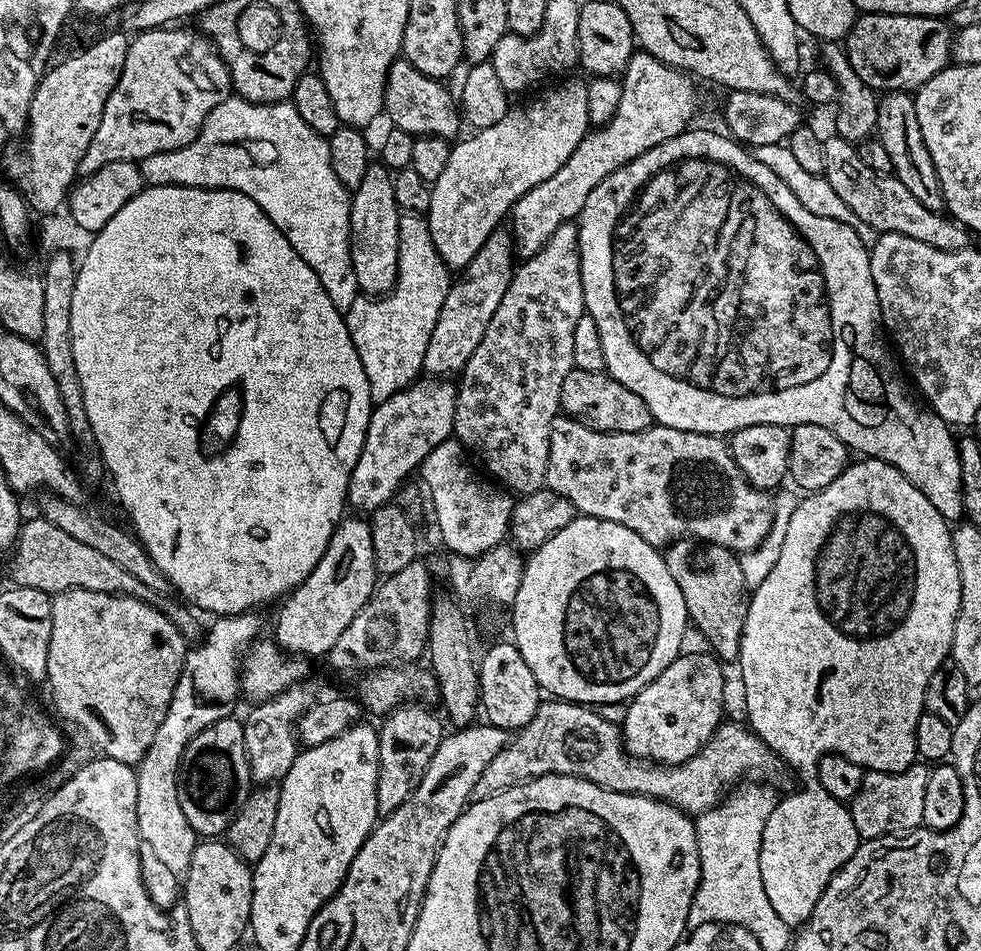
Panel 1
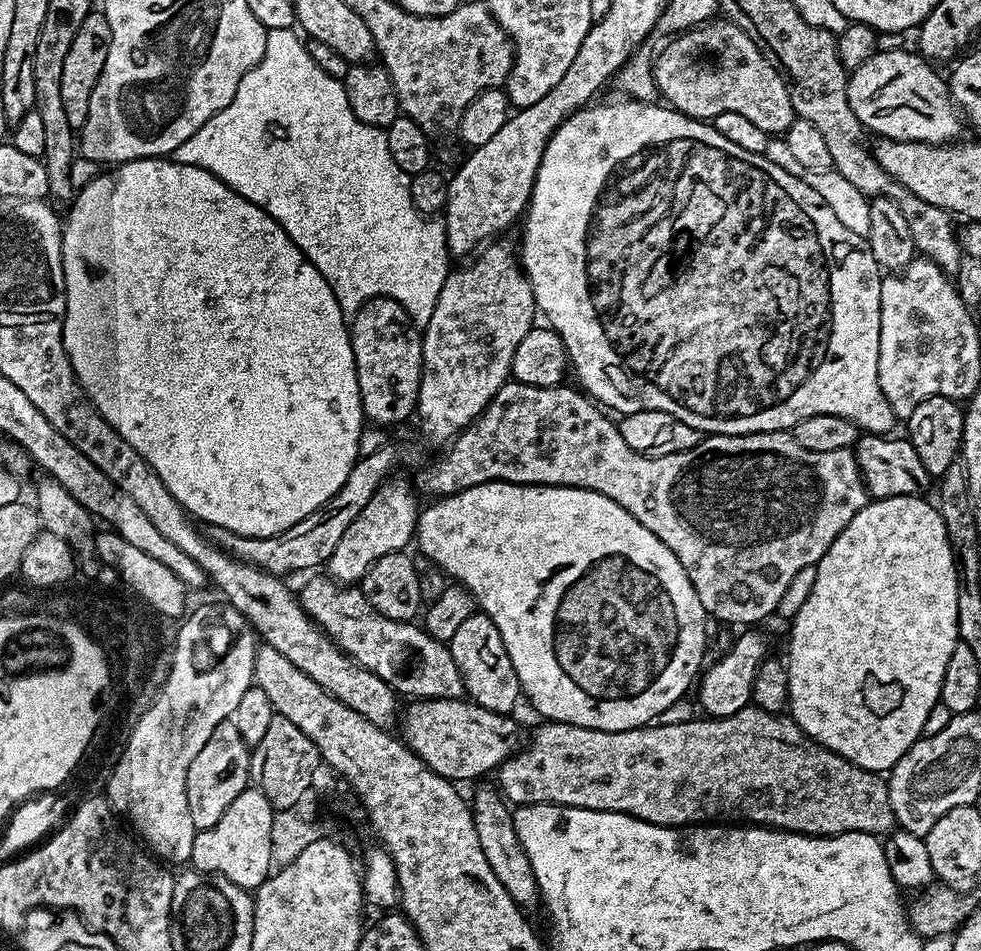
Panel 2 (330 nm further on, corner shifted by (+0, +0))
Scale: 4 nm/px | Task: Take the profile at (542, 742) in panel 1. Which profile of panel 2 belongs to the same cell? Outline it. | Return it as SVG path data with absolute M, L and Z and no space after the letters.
M749 706L738 710L738 714L730 714L729 716L714 716L711 718L703 718L704 720L680 720L677 724L660 724L664 722L653 722L642 728L631 728L630 730L618 730L611 732L610 730L594 730L586 726L574 726L573 724L557 724L555 722L541 723L541 728L532 736L532 741L525 743L519 752L508 757L498 769L498 777L500 776L500 784L498 783L499 791L502 793L505 800L512 806L523 806L525 804L561 804L567 808L585 808L586 810L598 810L599 812L621 812L627 816L633 816L639 820L645 820L651 824L661 824L663 828L679 828L681 826L691 826L694 824L714 824L717 822L743 822L748 826L759 826L762 828L781 828L783 832L797 832L803 836L837 836L838 834L846 834L847 832L870 832L873 834L887 834L892 831L896 824L896 816L892 812L890 806L890 794L888 793L887 779L879 772L871 772L862 766L858 766L854 762L850 762L846 758L842 758L838 754L834 754L826 746L822 746L818 742L808 739L807 734L792 721L791 715L777 714L775 712L767 712L755 706Z

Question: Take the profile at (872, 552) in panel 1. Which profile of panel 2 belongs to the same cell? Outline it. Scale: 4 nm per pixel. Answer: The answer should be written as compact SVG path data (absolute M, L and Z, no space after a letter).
M895 496L885 500L872 500L865 508L858 510L850 518L850 526L834 538L830 550L822 554L816 565L814 587L811 588L806 602L798 614L792 617L788 632L788 707L792 721L803 730L808 739L829 748L834 754L854 762L871 772L887 773L902 759L916 741L924 736L926 718L930 710L940 703L942 678L946 674L946 662L954 654L954 646L960 640L958 630L958 578L956 577L956 559L952 556L952 547L946 534L946 526L940 517L935 503L924 496Z

